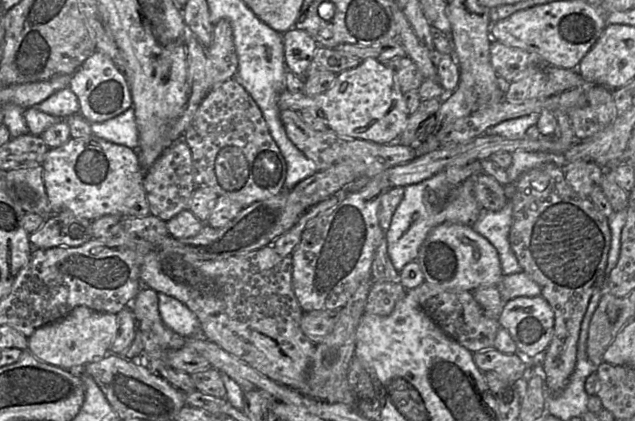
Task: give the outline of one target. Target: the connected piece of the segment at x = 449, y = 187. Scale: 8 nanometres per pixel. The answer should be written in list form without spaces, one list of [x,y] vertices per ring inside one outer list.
[[[475,161],[463,167],[449,167],[426,180],[404,187],[403,199],[393,214],[389,229],[385,232],[387,252],[397,271],[400,272],[408,263],[416,260],[420,247],[434,227],[443,223],[473,226],[478,221],[481,210],[484,209],[474,196],[474,186],[481,173],[481,161]]]

